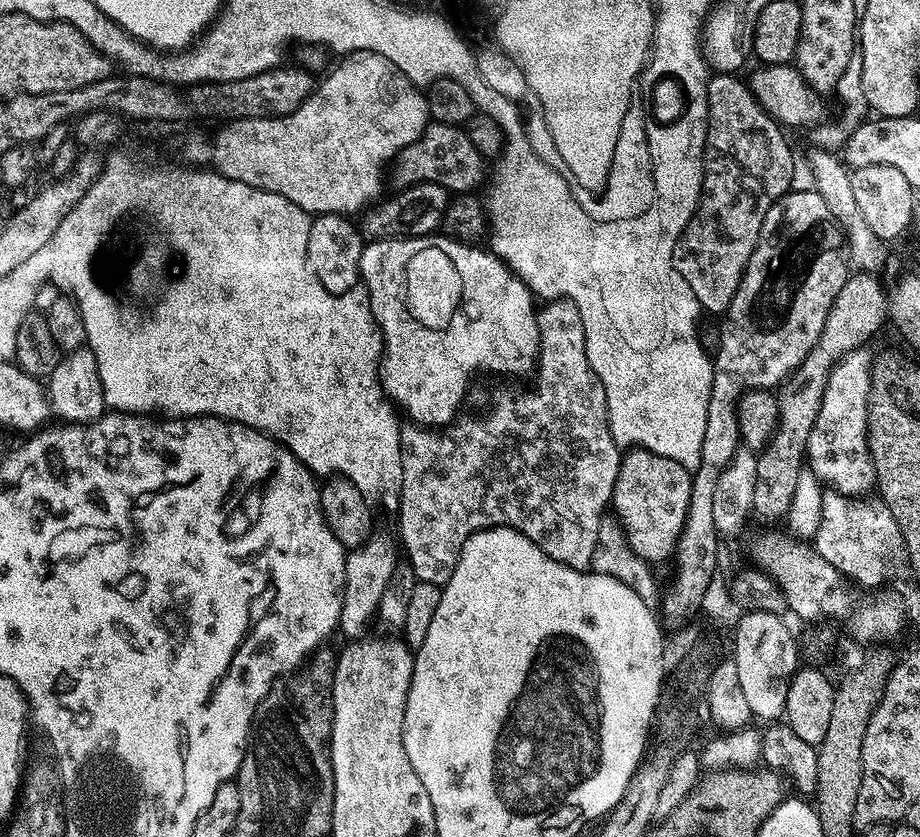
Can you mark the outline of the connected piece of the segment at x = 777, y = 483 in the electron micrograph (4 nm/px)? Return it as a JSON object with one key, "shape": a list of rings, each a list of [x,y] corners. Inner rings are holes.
{"shape":[[[863,270],[853,271],[851,275],[849,275],[846,286],[842,286],[842,290],[838,290],[838,298],[834,298],[834,306],[830,306],[830,314],[826,314],[826,326],[822,326],[822,334],[818,338],[818,342],[814,346],[814,350],[810,350],[810,354],[806,354],[806,358],[803,360],[803,362],[799,364],[799,366],[796,368],[796,371],[793,372],[792,375],[784,381],[782,387],[779,389],[778,399],[780,402],[780,417],[778,418],[776,433],[772,435],[772,440],[770,443],[768,443],[768,445],[766,445],[765,448],[758,453],[756,458],[756,481],[754,482],[754,502],[752,503],[752,510],[757,517],[759,515],[765,516],[765,518],[768,520],[776,520],[779,518],[779,516],[780,519],[787,517],[788,511],[790,510],[790,501],[794,498],[794,489],[798,487],[800,474],[801,472],[805,471],[806,468],[806,453],[808,450],[810,430],[814,430],[814,422],[820,413],[820,407],[822,406],[822,396],[828,386],[828,379],[832,376],[833,368],[835,368],[836,365],[841,363],[841,361],[843,361],[845,358],[848,358],[844,356],[850,355],[851,352],[855,350],[855,348],[862,347],[863,344],[866,343],[867,340],[870,339],[871,336],[874,335],[880,327],[883,326],[883,324],[886,324],[886,321],[888,320],[888,297],[886,295],[886,288],[883,283],[880,285],[876,279],[877,277],[873,275],[873,273]]]}

